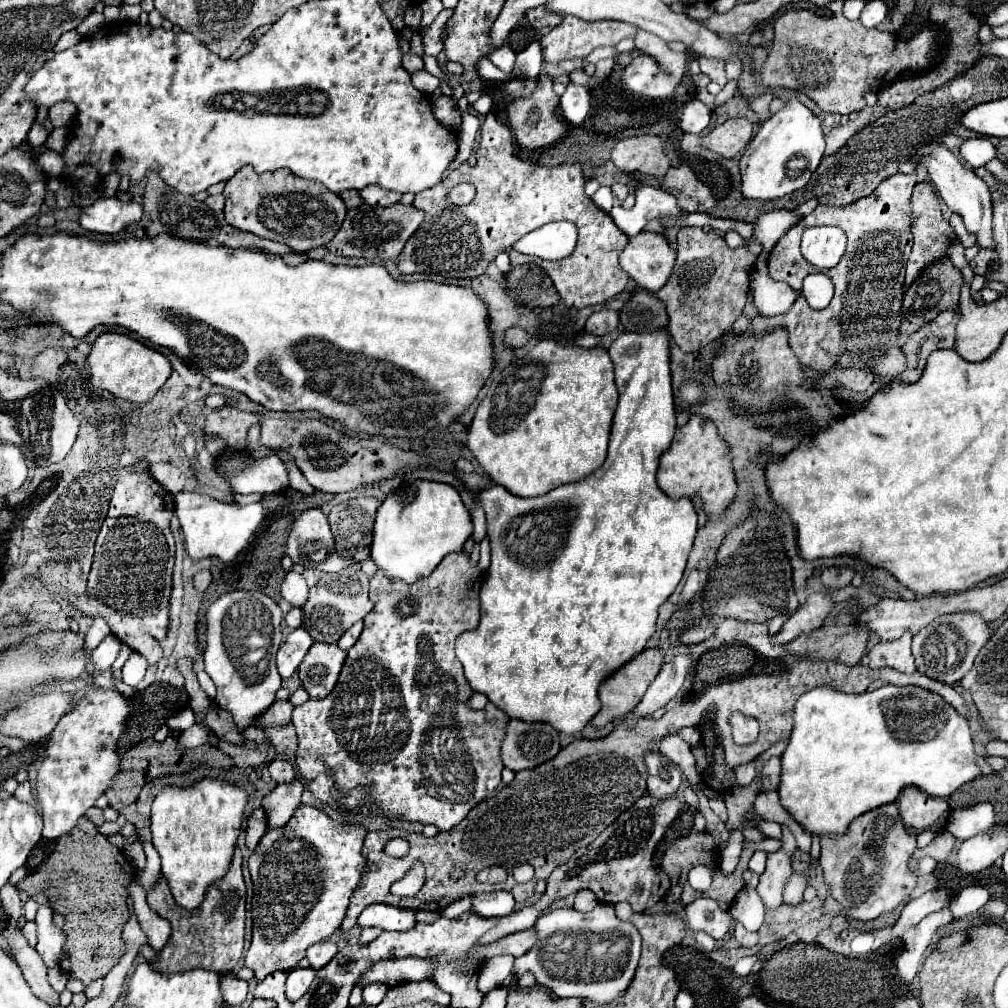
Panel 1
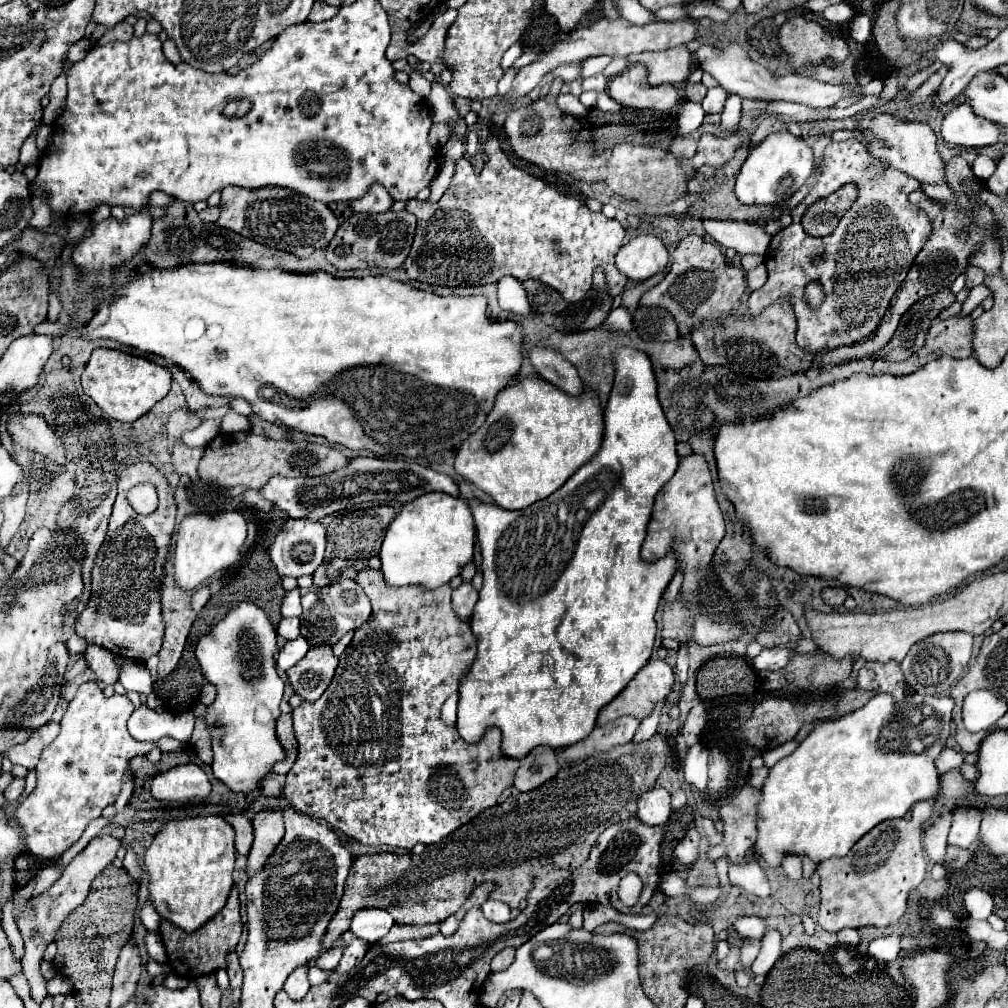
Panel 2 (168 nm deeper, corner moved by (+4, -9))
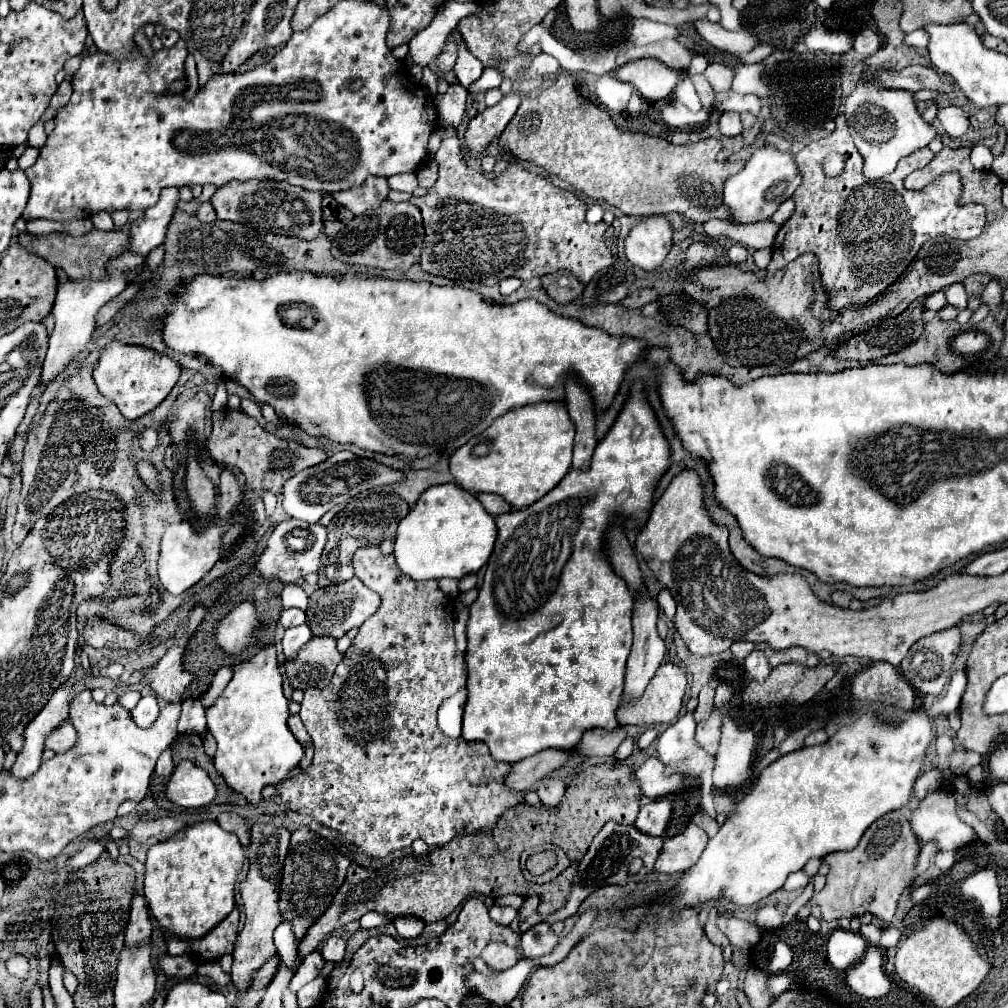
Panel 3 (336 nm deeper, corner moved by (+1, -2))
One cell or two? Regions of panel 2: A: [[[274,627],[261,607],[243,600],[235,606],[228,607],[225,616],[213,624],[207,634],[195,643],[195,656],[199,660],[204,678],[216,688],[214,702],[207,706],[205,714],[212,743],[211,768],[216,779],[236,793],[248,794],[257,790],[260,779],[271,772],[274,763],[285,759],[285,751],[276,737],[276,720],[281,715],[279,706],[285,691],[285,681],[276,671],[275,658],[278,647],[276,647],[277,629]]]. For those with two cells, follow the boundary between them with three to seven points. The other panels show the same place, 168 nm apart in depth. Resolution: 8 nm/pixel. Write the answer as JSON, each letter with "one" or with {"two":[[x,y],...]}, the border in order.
{"A":"one"}

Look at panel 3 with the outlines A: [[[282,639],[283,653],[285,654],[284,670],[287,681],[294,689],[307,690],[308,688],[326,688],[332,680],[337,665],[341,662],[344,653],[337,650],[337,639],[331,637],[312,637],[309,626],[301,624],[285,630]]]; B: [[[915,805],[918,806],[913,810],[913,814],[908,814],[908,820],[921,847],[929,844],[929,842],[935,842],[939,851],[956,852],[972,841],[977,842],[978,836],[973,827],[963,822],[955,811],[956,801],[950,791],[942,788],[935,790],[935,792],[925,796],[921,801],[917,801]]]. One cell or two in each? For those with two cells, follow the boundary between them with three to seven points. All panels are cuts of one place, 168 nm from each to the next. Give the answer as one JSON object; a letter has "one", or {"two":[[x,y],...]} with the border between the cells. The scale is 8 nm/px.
{"A":{"two":[[311,636],[303,647],[291,658],[286,659]]},"B":"one"}

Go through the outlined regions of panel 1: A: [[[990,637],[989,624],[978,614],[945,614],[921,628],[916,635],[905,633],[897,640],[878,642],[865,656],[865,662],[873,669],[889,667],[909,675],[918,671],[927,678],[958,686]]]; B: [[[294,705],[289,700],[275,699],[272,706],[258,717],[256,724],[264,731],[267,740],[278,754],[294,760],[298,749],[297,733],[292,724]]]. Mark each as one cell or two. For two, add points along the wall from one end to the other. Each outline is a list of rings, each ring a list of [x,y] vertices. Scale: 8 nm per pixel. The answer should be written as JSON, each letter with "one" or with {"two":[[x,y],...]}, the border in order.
{"A":{"two":[[913,635],[910,642],[910,651],[914,659],[916,671]]},"B":"one"}

